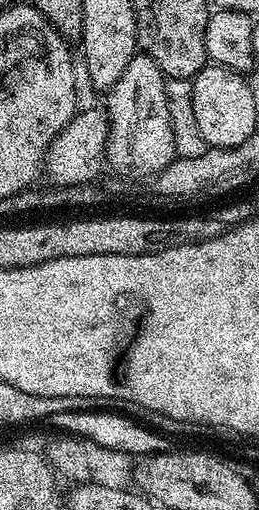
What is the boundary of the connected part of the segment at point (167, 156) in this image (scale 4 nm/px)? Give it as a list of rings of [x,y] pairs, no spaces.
[[[136,53],[108,94],[111,95],[105,103],[109,124],[106,150],[114,159],[118,172],[140,174],[156,169],[161,173],[177,157],[163,71],[150,54]]]

